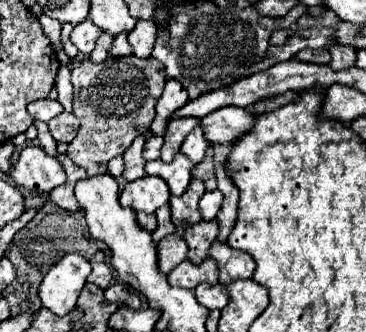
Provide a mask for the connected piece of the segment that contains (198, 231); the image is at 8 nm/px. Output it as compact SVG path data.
M200 221L184 231L184 241L188 245L188 261L194 265L202 263L202 259L208 255L208 247L214 243L218 235L218 223L216 221Z

